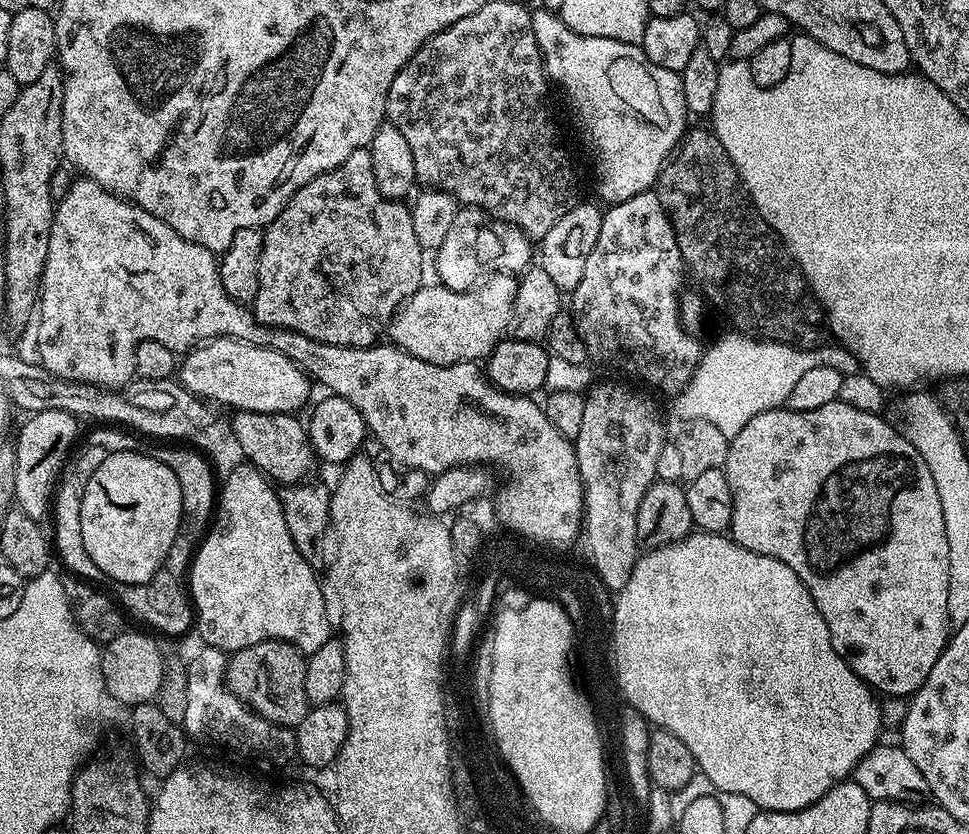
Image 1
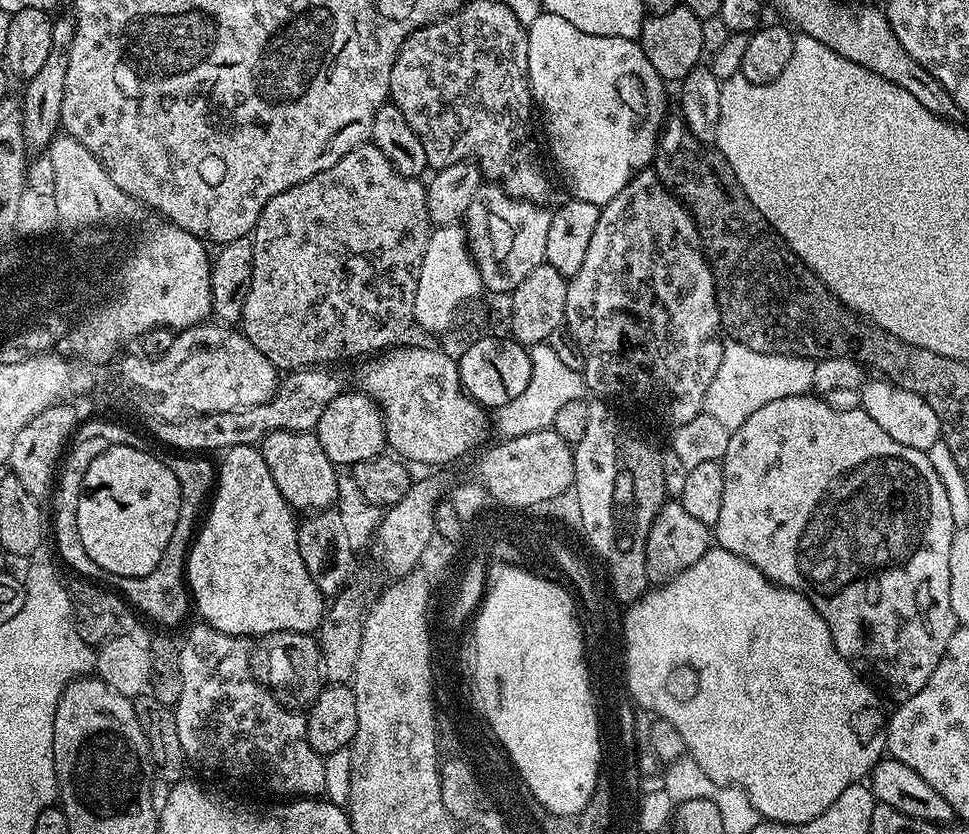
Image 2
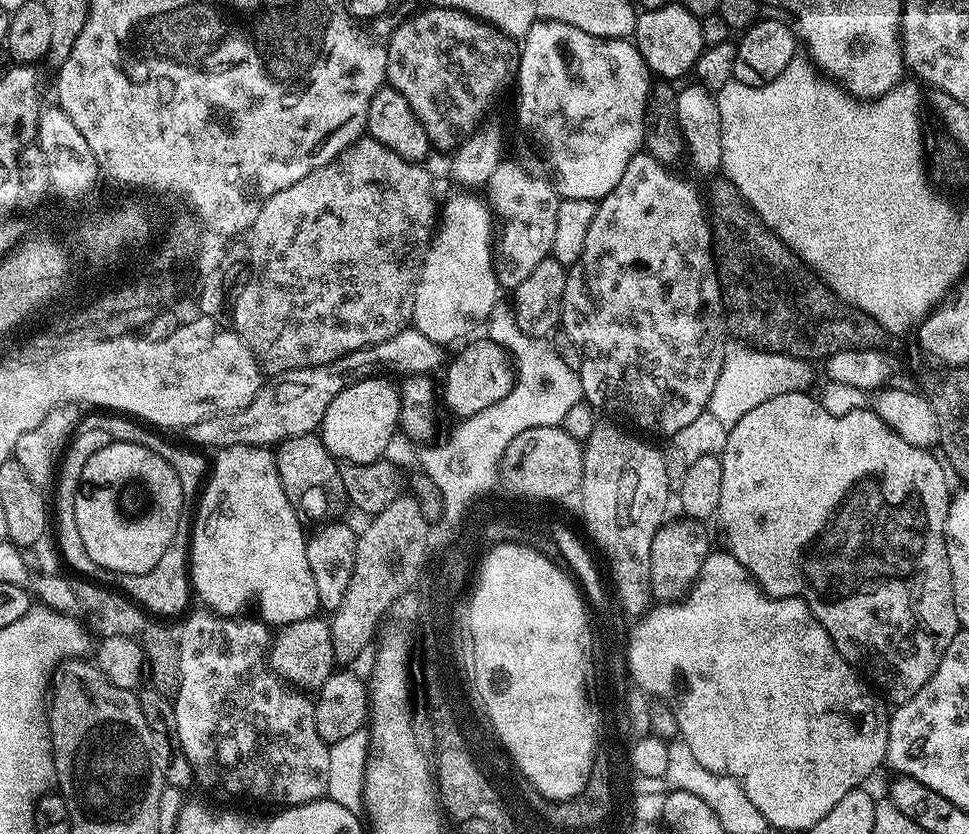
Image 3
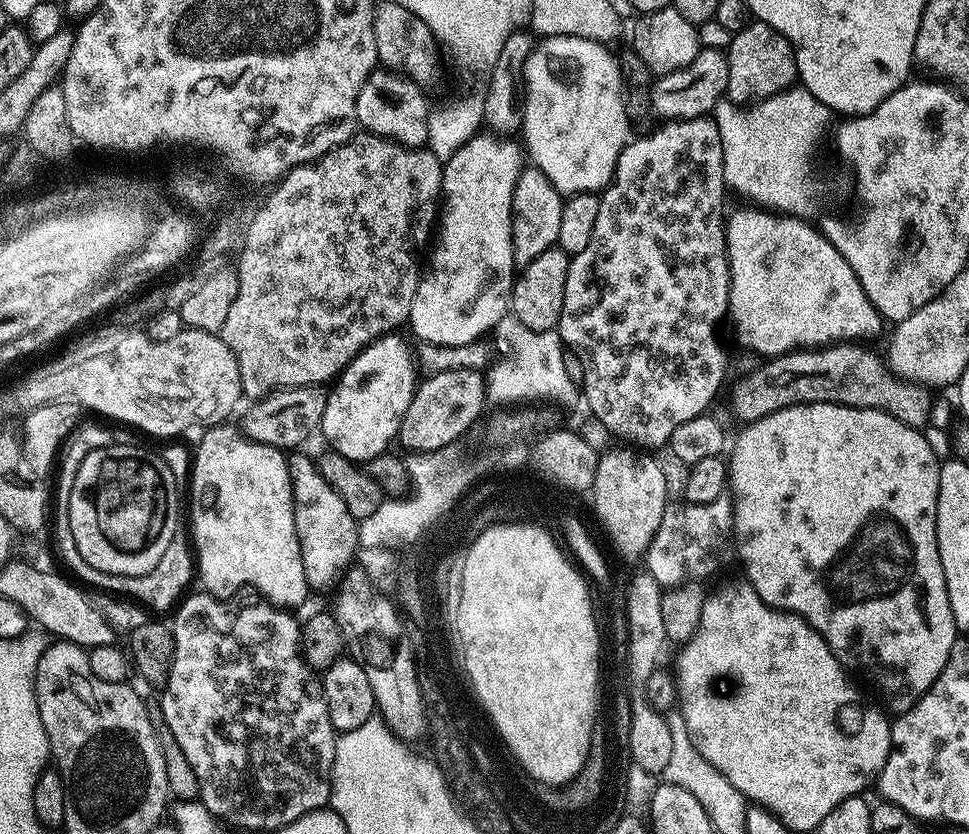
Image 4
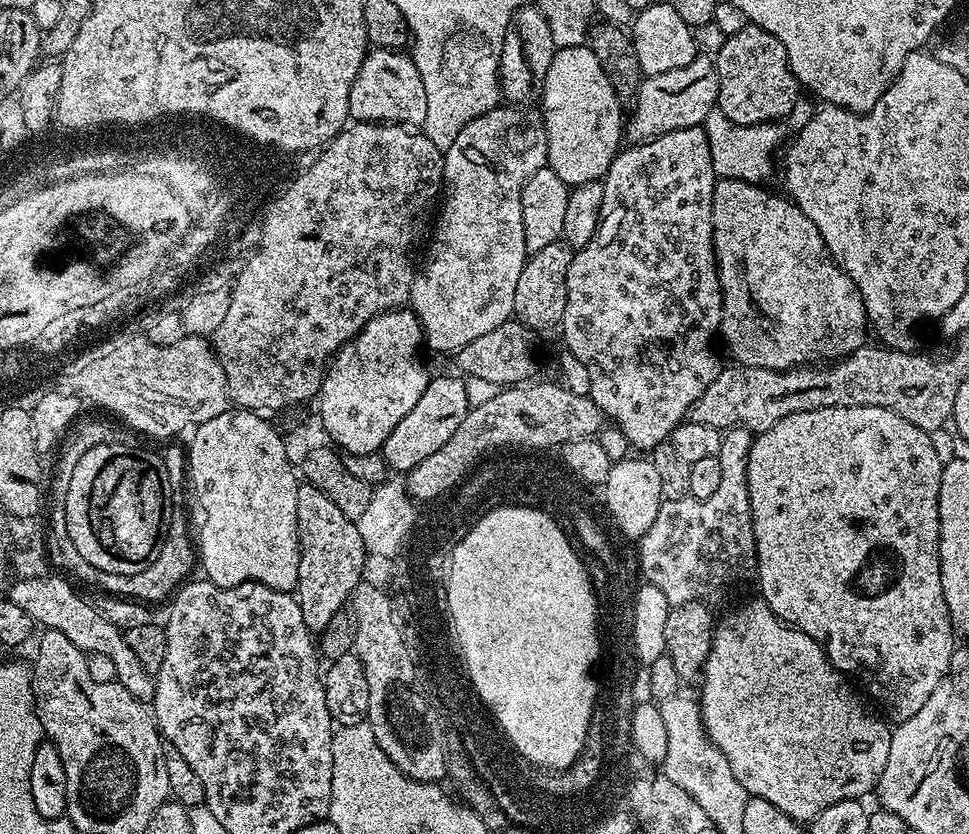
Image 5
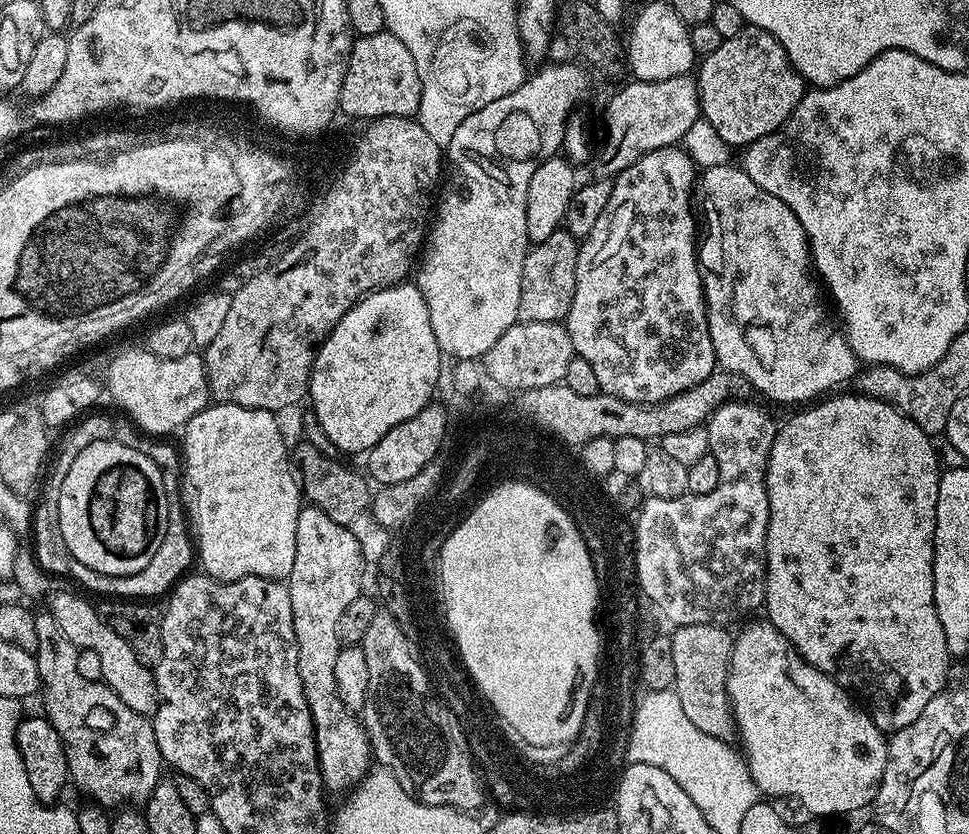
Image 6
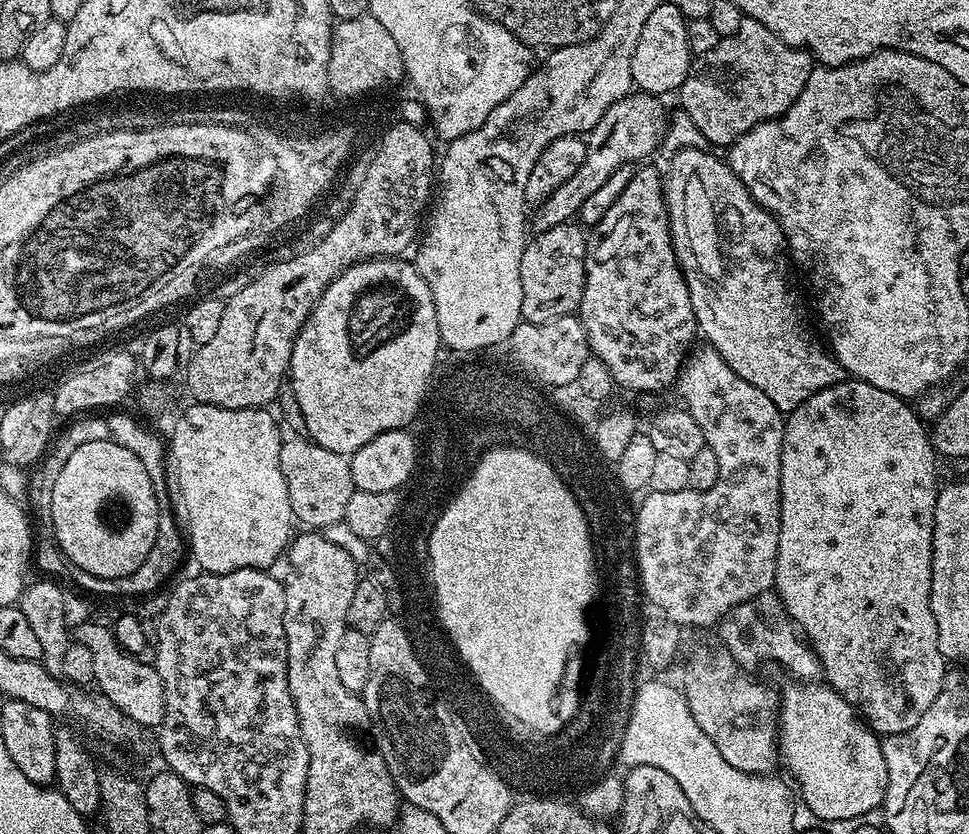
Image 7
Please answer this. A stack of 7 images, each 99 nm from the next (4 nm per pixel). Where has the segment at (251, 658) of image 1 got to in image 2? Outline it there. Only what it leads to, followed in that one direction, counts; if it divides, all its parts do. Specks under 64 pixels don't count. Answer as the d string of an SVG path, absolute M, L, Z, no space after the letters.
M270 632L253 647L252 670L265 688L272 689L289 705L310 706L318 698L322 687L324 663L319 639L306 632Z

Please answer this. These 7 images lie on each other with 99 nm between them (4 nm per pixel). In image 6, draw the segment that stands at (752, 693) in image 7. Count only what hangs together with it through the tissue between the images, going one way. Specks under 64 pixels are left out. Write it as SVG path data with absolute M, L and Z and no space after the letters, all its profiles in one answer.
M681 624L671 629L670 635L670 654L674 654L674 691L678 702L682 702L682 711L686 714L686 718L690 718L690 722L694 722L694 726L698 726L698 730L702 730L704 734L710 734L710 738L718 738L725 742L732 742L737 739L736 720L732 716L732 704L728 701L728 674L732 663L732 645L734 643L733 633L727 627L718 624Z

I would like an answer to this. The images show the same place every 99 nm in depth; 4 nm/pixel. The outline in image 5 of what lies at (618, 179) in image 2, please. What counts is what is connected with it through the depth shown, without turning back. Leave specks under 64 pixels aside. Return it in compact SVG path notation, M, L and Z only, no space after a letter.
M581 46L578 48L557 48L556 53L554 54L554 58L550 62L550 66L546 70L546 78L544 79L544 89L540 91L540 99L538 101L539 107L544 107L544 113L542 113L542 119L544 121L544 129L546 130L546 142L548 143L548 162L547 167L552 168L554 170L554 174L558 174L558 178L562 178L562 182L569 186L575 186L577 184L585 184L586 182L590 182L591 180L599 180L605 176L608 172L608 167L610 166L610 162L616 157L617 152L621 151L622 143L620 144L620 136L622 140L622 133L625 131L626 124L622 119L620 120L620 108L622 108L622 101L616 96L616 91L614 90L614 86L610 86L610 78L606 78L606 70L602 70L602 62L598 62L598 58L593 54L592 49L587 46Z

